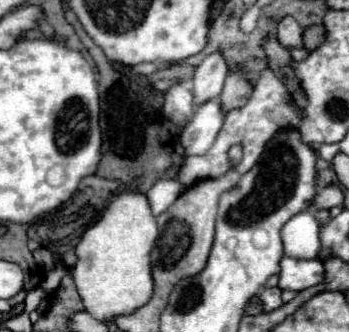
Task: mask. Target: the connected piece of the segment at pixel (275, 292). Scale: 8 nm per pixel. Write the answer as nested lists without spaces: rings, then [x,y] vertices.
[[[266,287],[266,289],[262,289],[260,299],[264,303],[264,311],[278,309],[282,305],[282,289],[280,287]]]

